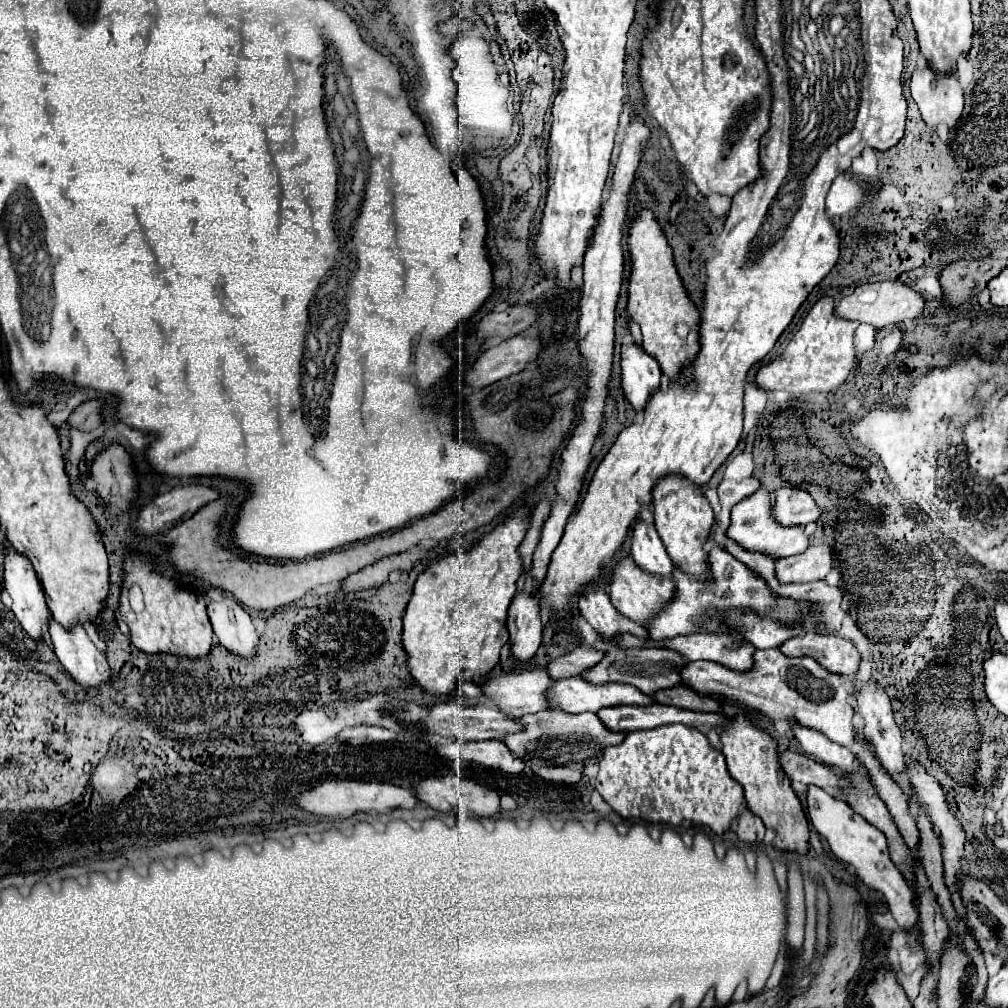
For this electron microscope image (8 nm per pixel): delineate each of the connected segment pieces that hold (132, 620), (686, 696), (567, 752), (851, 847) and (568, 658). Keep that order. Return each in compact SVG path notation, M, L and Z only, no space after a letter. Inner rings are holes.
M127 553L123 565L123 587L119 597L119 611L123 621L131 631L131 641L137 649L145 653L181 653L189 657L203 657L211 649L213 629L205 613L205 599L197 593L179 587L171 577L165 577L157 571L155 561L149 555ZM135 583L143 593L143 611L133 611L127 597L127 585Z
M675 685L669 689L659 689L657 693L651 695L655 703L661 705L673 705L679 709L689 709L689 711L703 711L703 713L717 713L721 709L721 701L715 697L699 697L693 689L685 685Z
M541 711L541 713L519 717L515 721L519 721L523 729L511 733L509 737L503 737L501 741L535 775L553 783L567 783L567 785L577 783L587 763L597 763L605 747L619 745L625 739L625 733L609 733L609 729L605 729L605 725L601 725L599 717L593 713L567 715L567 713Z
M817 787L809 789L807 809L809 809L813 827L829 841L833 855L839 857L841 861L853 865L859 879L869 889L877 889L885 895L887 907L891 911L891 915L897 919L899 927L907 929L907 931L921 929L919 927L921 925L919 923L919 905L915 903L915 891L907 883L903 873L897 869L897 865L891 861L887 837L877 827L873 827L869 821L865 821L859 813L855 813L847 803L837 801L837 797L835 799L829 797L829 793L825 793L823 789L817 789Z
M575 647L571 653L565 653L561 657L551 659L551 663L547 665L547 673L553 679L561 679L561 677L577 677L581 675L585 669L593 667L605 653L597 651L597 649L583 649L583 647Z

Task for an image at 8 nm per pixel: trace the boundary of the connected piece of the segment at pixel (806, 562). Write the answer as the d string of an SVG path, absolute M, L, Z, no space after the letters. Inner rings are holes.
M811 545L805 553L775 561L775 577L779 583L811 583L821 581L833 567L829 545Z

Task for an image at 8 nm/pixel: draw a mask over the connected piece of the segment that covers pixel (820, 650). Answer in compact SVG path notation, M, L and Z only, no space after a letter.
M805 633L793 637L777 647L787 657L813 657L829 673L843 677L853 677L859 669L861 655L851 641L841 639L839 635L819 635Z

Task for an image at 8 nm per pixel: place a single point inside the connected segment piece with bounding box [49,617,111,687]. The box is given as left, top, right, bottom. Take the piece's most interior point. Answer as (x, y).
(86, 664)

